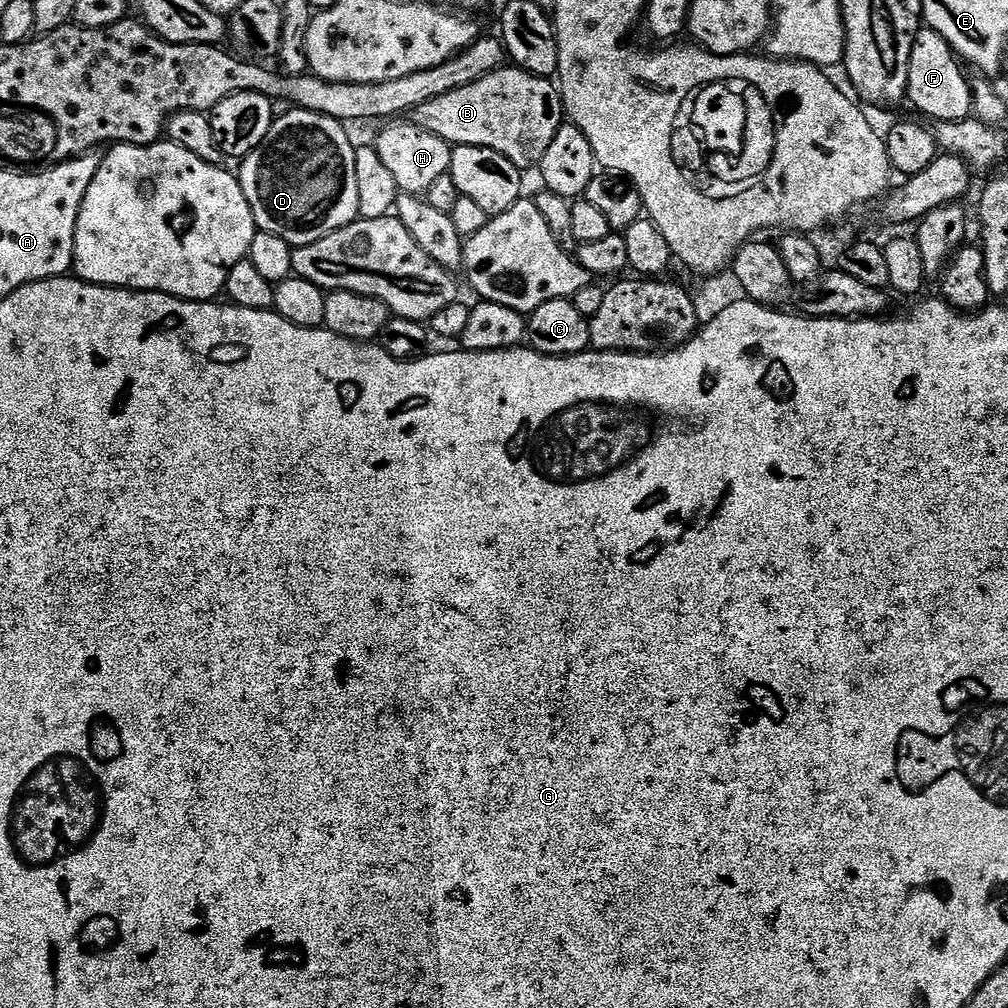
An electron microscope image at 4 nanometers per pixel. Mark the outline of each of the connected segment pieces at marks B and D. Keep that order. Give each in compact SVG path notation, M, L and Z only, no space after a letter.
M505 66L478 82L470 82L470 86L422 102L410 113L410 120L422 130L438 134L447 144L489 148L510 158L516 168L527 170L535 169L546 150L550 150L550 142L554 142L554 134L565 123L566 113L559 87L551 79Z
M296 108L288 110L285 116L277 115L272 121L270 130L266 134L266 138L262 143L251 152L249 156L243 157L241 168L238 168L238 179L242 190L246 194L246 202L250 202L250 210L256 219L256 227L261 232L269 232L270 234L278 234L278 238L286 238L286 242L292 245L293 249L301 248L307 244L318 242L322 238L326 238L326 234L330 234L334 230L344 228L347 224L352 224L359 217L358 210L358 181L354 175L354 154L357 145L352 144L352 140L348 137L349 129L343 123L329 116L323 116L317 112L308 112L304 108Z

